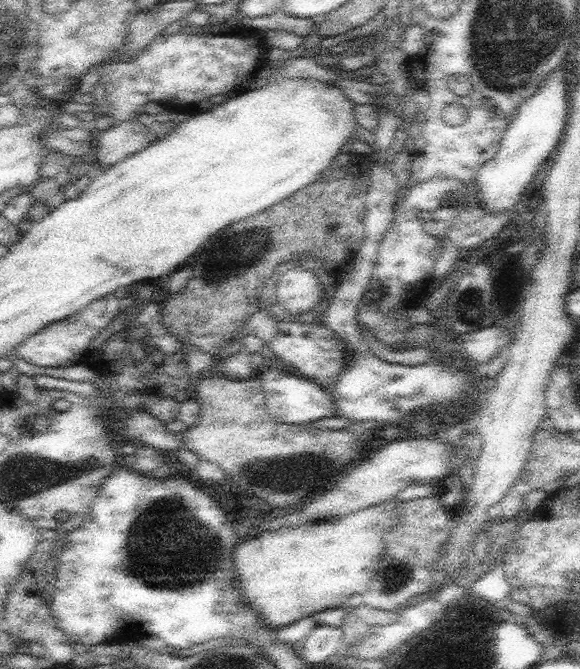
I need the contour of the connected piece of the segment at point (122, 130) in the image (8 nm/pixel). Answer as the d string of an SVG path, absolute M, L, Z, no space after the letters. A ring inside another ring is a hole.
M125 120L119 126L111 126L99 140L97 160L103 170L109 166L145 150L151 142L155 142L155 134L137 120Z

